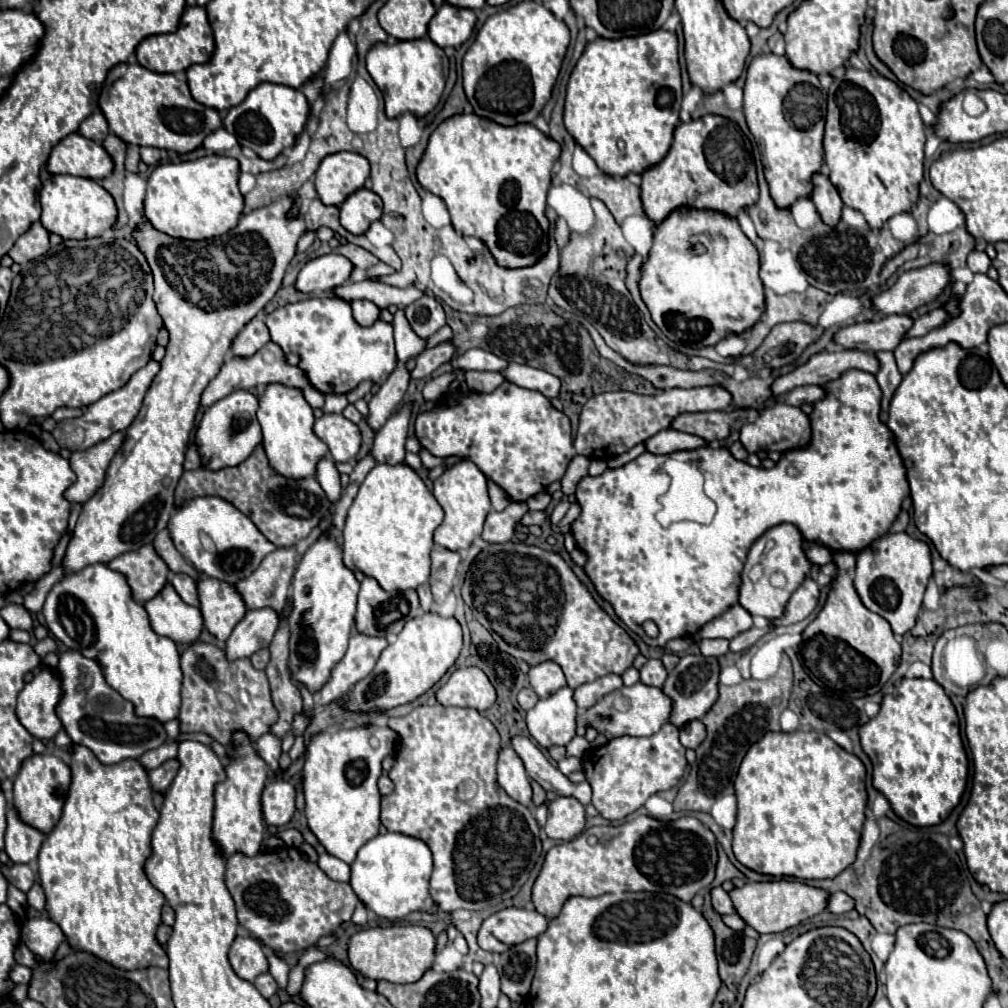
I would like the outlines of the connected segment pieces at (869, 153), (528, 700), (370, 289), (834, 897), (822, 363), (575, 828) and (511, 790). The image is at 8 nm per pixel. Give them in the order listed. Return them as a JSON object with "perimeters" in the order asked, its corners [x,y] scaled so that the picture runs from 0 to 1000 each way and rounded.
{"perimeters":[[[[838,65],[836,67],[836,75],[828,75],[824,85],[822,85],[822,97],[820,97],[820,117],[818,117],[818,137],[816,137],[816,151],[818,151],[818,163],[820,163],[820,169],[822,169],[822,179],[826,181],[826,185],[830,187],[836,202],[856,210],[860,222],[868,228],[872,228],[876,224],[878,218],[882,218],[886,212],[892,212],[892,210],[902,210],[906,200],[910,200],[912,196],[912,181],[916,179],[916,145],[918,145],[918,123],[912,115],[912,109],[910,109],[910,101],[900,93],[900,89],[896,89],[890,81],[870,73],[866,75],[862,69],[852,69],[852,67],[846,67],[846,65]]],[[[519,683],[519,685],[515,687],[513,694],[515,694],[515,698],[517,698],[517,702],[519,702],[519,704],[527,704],[527,702],[533,698],[535,690],[533,690],[527,683]]],[[[360,278],[360,280],[340,280],[338,284],[332,284],[328,288],[334,296],[350,300],[350,298],[366,298],[374,302],[376,306],[384,306],[388,302],[404,304],[418,296],[422,290],[414,284],[404,286],[392,286],[376,278]]],[[[828,885],[828,887],[824,887],[824,893],[820,899],[828,907],[838,907],[848,901],[848,893],[844,889],[840,889],[838,885]]],[[[824,347],[824,349],[813,349],[805,353],[799,361],[791,363],[783,371],[771,373],[765,381],[767,395],[785,389],[791,383],[799,381],[811,381],[816,383],[818,379],[824,379],[832,375],[836,369],[852,365],[858,369],[868,371],[872,365],[872,359],[866,351],[854,349],[854,347]]],[[[552,792],[545,796],[541,825],[549,833],[568,833],[580,823],[580,802],[570,792]]],[[[503,740],[495,746],[495,756],[493,756],[493,776],[497,782],[513,796],[525,800],[527,798],[527,778],[525,770],[521,766],[519,754],[513,750],[513,746]]]]}

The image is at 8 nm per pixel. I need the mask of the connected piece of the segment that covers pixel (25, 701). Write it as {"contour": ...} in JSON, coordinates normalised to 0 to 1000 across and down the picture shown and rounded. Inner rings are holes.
{"contour":[[[41,665],[17,690],[19,716],[39,734],[51,734],[61,724],[55,710],[55,698],[61,692],[59,671],[53,665]]]}

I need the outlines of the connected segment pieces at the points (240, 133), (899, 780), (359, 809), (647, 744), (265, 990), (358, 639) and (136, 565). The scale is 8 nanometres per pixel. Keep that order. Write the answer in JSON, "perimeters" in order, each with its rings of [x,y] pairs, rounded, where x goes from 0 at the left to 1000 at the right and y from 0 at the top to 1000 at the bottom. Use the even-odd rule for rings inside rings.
{"perimeters":[[[[261,81],[253,85],[239,103],[227,109],[227,113],[221,119],[221,125],[229,133],[233,133],[237,145],[247,145],[255,151],[255,155],[271,159],[283,147],[289,147],[293,143],[293,137],[303,127],[305,111],[307,111],[307,101],[299,89],[281,83]]],[[[896,673],[894,679],[876,690],[874,704],[868,712],[852,724],[856,746],[866,758],[866,780],[884,796],[890,810],[906,819],[928,819],[934,817],[941,806],[951,798],[959,778],[959,748],[951,728],[949,706],[938,688],[936,681],[926,673]]],[[[364,716],[360,720],[338,722],[330,728],[316,726],[309,732],[305,740],[305,750],[301,758],[301,786],[303,786],[303,810],[309,825],[316,831],[322,843],[328,849],[338,851],[340,855],[348,857],[356,845],[356,841],[376,827],[376,796],[378,788],[374,784],[374,774],[378,770],[378,756],[384,748],[390,748],[396,736],[396,728],[386,720],[374,720]]],[[[666,716],[642,732],[614,730],[600,740],[584,742],[578,750],[578,766],[588,782],[588,800],[602,813],[618,813],[636,802],[644,790],[668,782],[678,772],[682,762],[680,747],[681,742],[674,738],[674,724]]],[[[259,966],[253,970],[253,980],[259,984],[261,990],[269,990],[273,984],[275,984],[275,974],[271,972],[269,966]]],[[[350,625],[342,651],[332,659],[332,663],[328,665],[328,673],[318,685],[318,698],[326,698],[328,694],[346,687],[356,675],[360,675],[370,665],[382,641],[382,633],[364,631]]],[[[152,540],[116,552],[108,558],[108,563],[126,571],[132,591],[140,599],[154,593],[168,575],[168,562],[154,548]]]]}

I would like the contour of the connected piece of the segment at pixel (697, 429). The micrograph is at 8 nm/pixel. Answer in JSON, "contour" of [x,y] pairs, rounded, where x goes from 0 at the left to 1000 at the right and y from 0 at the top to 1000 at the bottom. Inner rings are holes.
{"contour":[[[727,405],[721,409],[680,409],[668,415],[666,425],[674,429],[684,429],[697,435],[701,440],[707,437],[719,437],[723,433],[725,421],[735,417],[741,411],[741,405]]]}

